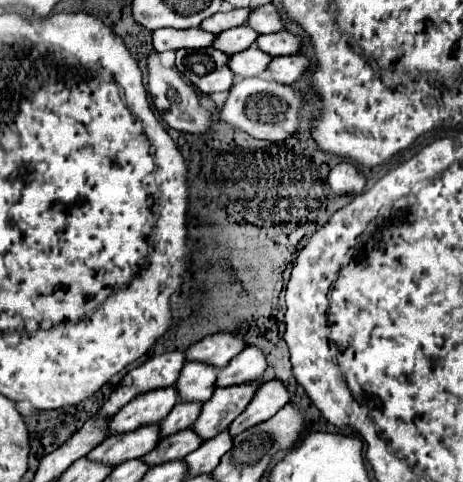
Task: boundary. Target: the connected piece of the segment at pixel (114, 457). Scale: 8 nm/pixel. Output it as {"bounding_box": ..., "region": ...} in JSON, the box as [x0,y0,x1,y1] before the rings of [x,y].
{"bounding_box":[88,424,160,466],"region":[[[146,424],[146,428],[136,428],[134,432],[124,432],[122,436],[108,436],[102,444],[98,444],[88,458],[106,462],[110,466],[118,466],[132,458],[142,458],[152,452],[160,442],[160,426]]]}

